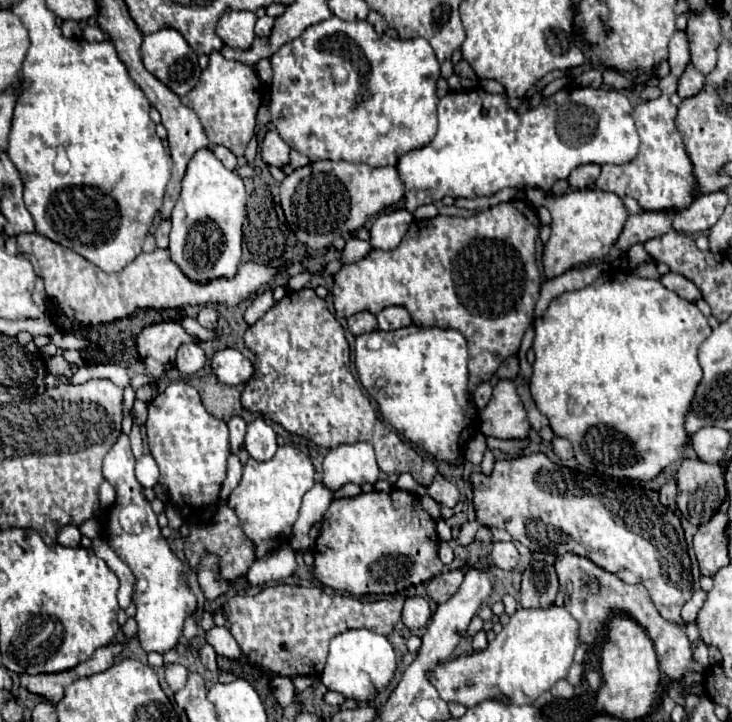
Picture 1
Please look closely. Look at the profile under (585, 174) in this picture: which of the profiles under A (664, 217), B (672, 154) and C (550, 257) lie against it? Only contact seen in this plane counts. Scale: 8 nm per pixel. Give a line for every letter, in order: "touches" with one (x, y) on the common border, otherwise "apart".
A: apart
B: touches (597, 177)
C: touches (583, 189)

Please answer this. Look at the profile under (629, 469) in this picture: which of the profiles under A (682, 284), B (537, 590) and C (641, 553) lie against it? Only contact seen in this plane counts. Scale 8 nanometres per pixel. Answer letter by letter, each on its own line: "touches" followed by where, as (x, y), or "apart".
A: touches (675, 292)
B: apart
C: touches (600, 475)

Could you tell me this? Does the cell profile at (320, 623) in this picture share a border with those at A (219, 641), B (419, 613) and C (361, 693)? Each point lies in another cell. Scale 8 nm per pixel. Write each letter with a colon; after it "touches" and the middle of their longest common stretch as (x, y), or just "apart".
A: touches (237, 644)
B: touches (402, 608)
C: touches (345, 631)

